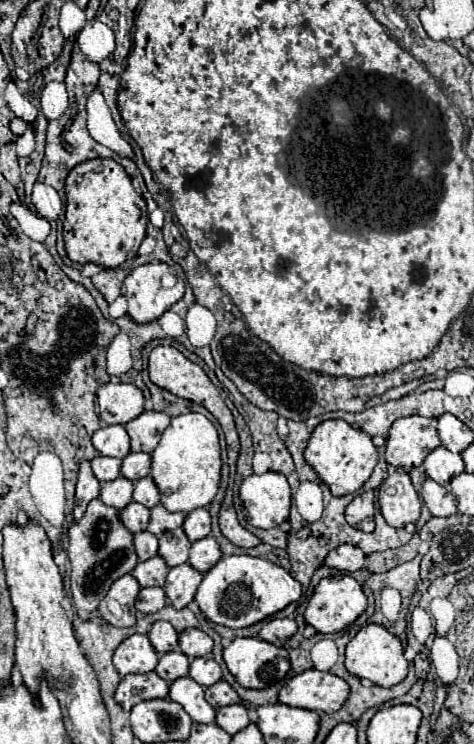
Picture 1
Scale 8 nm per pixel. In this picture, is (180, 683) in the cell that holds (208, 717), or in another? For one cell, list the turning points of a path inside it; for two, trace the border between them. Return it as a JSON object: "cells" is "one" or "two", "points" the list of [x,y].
{"cells":"one","points":[[200,716]]}

